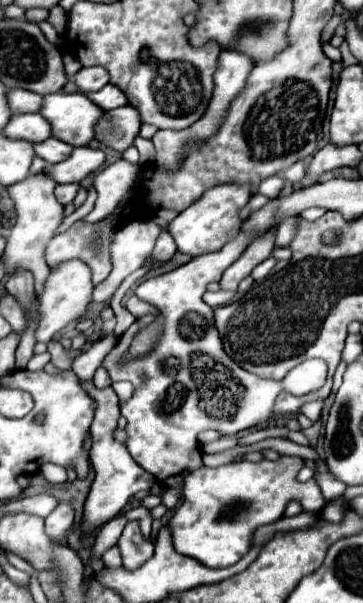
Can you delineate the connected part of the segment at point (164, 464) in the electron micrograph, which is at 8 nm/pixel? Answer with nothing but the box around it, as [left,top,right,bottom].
[102,230,283,488]

